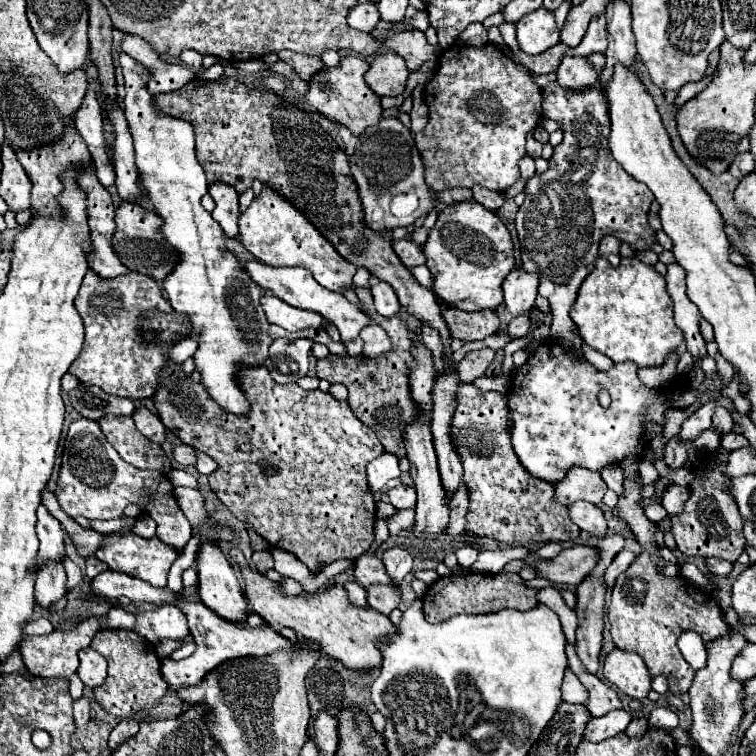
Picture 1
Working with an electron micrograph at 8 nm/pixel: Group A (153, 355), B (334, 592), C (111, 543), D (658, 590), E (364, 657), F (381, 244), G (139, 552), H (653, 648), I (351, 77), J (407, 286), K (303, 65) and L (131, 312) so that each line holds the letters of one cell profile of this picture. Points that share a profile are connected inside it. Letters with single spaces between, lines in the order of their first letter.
A L
B E
C G
D H
F J
I
K

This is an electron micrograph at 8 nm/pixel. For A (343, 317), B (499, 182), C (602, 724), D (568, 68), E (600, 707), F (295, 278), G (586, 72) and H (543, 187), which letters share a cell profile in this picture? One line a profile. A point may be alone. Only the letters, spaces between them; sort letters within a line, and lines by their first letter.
A F
B
C
D G
E
H

